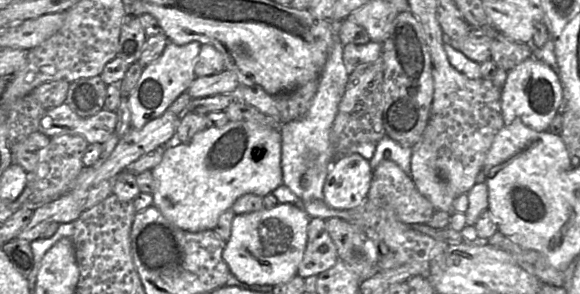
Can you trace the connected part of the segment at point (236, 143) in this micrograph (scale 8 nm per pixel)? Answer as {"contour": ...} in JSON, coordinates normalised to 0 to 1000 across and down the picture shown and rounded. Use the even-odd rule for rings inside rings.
{"contour":[[[395,412],[383,432],[362,432],[338,452],[324,486],[309,486],[298,476],[298,466],[286,490],[278,551],[260,578],[267,639],[262,660],[264,694],[278,728],[303,772],[324,789],[345,789],[352,782],[367,782],[379,731],[390,714],[397,711],[405,680],[419,660],[438,656],[455,670],[459,660],[467,656],[474,639],[488,626],[486,571],[484,571],[484,510],[486,476],[481,442],[459,435],[422,412]]]}

